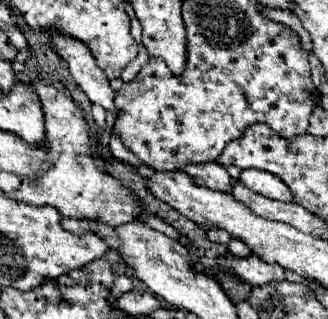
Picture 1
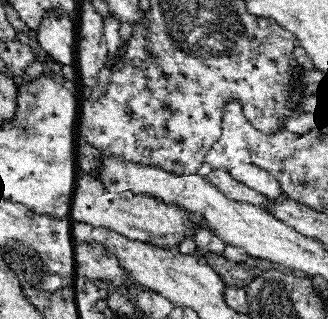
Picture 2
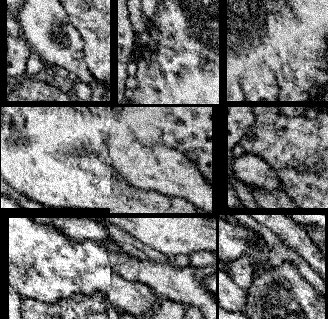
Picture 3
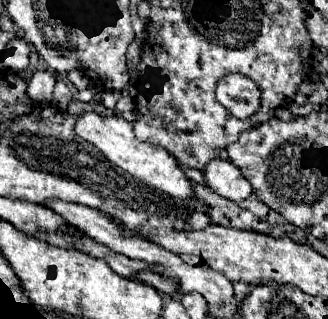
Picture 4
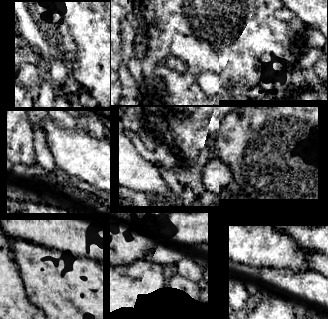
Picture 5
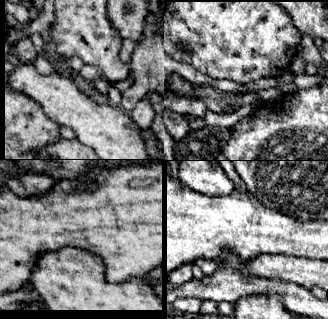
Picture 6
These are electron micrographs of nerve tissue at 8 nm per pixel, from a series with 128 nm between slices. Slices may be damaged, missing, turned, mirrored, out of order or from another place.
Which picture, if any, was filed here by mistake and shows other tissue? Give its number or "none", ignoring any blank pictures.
none

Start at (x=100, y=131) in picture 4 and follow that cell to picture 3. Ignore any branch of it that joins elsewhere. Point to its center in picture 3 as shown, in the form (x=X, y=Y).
(x=158, y=169)

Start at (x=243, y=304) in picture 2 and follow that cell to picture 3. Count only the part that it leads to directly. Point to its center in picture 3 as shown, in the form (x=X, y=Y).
(x=234, y=299)

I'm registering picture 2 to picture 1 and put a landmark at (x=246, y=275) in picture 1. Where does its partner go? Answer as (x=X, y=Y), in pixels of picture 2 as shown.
(x=246, y=272)

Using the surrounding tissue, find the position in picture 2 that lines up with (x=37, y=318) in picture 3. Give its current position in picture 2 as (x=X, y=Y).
(x=42, y=312)

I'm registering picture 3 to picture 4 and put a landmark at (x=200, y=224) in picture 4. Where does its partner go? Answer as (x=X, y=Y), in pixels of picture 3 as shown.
(x=204, y=226)

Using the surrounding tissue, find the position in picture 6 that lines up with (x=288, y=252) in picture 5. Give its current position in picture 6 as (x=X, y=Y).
(x=283, y=235)

